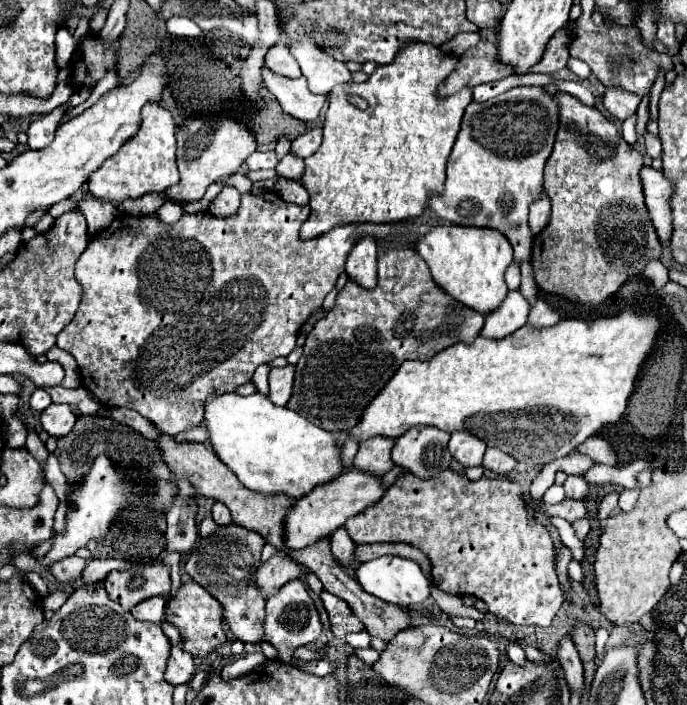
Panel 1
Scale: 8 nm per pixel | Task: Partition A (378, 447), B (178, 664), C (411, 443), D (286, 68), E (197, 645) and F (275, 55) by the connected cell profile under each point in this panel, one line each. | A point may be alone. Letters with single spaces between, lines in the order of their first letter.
A
B
C
D F
E

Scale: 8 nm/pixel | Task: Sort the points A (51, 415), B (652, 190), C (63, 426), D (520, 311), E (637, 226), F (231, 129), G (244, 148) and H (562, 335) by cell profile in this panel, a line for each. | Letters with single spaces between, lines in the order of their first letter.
A C
B
D
E
F G
H

